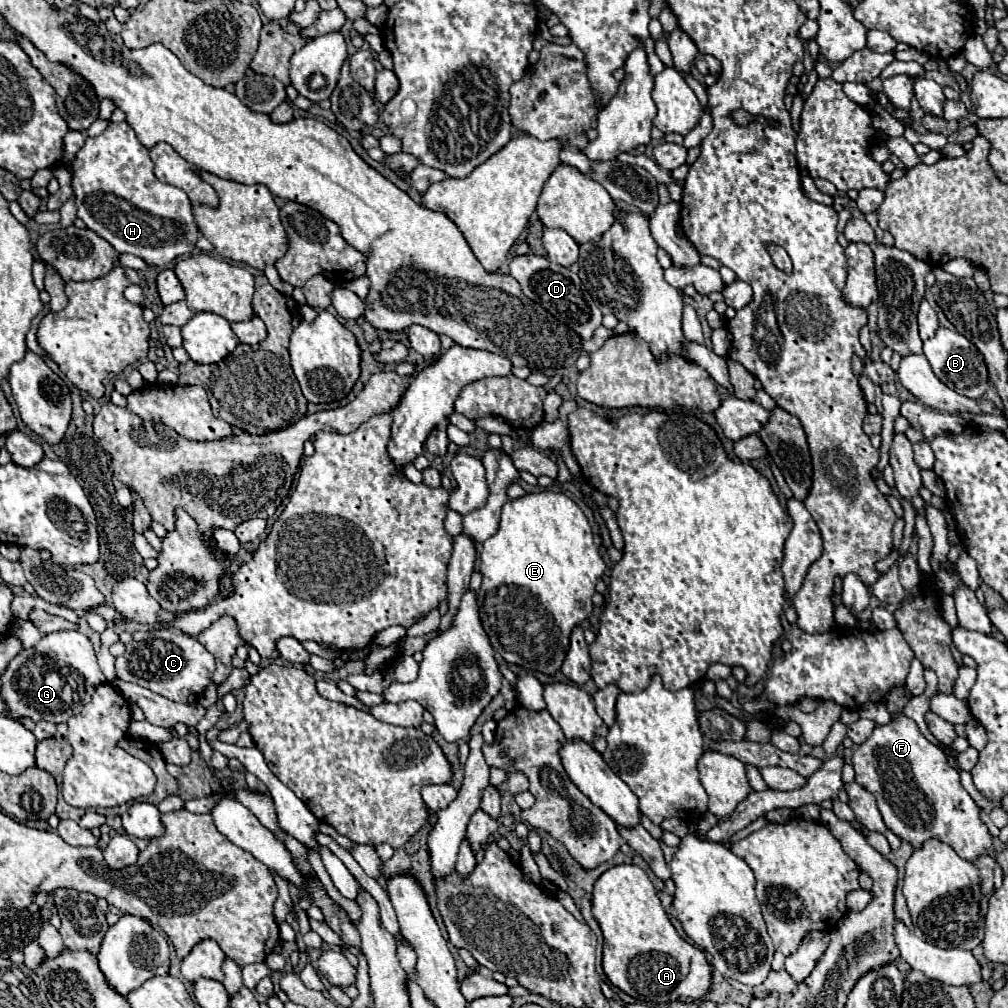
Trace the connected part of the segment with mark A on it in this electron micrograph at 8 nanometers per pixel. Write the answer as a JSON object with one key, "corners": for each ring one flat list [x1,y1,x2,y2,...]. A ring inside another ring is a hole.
{"corners":[[635,864,613,866,599,876,593,890,593,916,599,922,605,946,603,946,602,965,611,984,627,992,639,1002,667,1004,667,1002,695,1002,703,1000,711,990,711,964,697,946,683,940,673,924,669,922,659,898,647,874]]}

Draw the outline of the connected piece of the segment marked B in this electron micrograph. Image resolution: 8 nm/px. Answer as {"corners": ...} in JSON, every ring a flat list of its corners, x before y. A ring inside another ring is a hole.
{"corners":[[939,328,933,338,925,340,923,352,925,352,935,376,947,388,951,388,953,392,957,392,961,396,967,396,971,400,977,400,977,398,981,398,987,392,989,376,987,376,987,366,983,362,983,356,981,354,977,356,977,348,973,346,973,342,969,342,959,332,949,330,949,328]]}

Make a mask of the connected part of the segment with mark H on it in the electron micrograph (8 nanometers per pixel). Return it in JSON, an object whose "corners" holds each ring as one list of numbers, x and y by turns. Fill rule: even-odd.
{"corners":[[109,122,107,130,101,136,87,138,85,146,77,152,75,160,71,162,71,168,73,168,71,186,77,206,77,218,81,218,85,226,93,230,97,236,107,240,117,252,135,254,143,258,149,266,163,266,195,250,199,228,191,214,191,202,187,194,155,178,149,150,137,140,133,128,127,122,119,122,119,124]]}

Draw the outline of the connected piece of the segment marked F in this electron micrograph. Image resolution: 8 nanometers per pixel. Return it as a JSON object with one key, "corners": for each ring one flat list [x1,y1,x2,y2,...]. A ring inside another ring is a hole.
{"corners":[[903,712,893,714,889,724,875,726,873,734,861,746,855,748,853,768,855,768,855,782,867,788,877,798,877,806,883,814,887,828,893,830,901,840,913,844,913,848,919,848,929,838,937,838,949,844,965,860,975,860,979,854,993,854,991,834,987,832,987,826,979,818,977,804,961,786,959,772,947,762,947,754,935,744,931,744,921,734,915,720,911,720]]}

